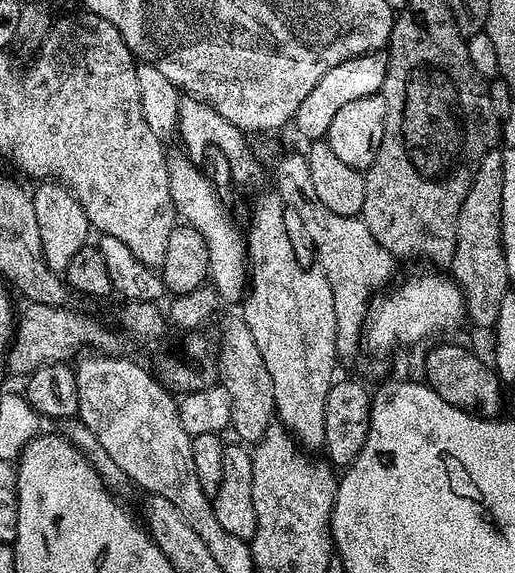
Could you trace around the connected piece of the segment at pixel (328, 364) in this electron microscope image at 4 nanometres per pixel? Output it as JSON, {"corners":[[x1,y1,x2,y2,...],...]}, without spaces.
{"corners":[[274,190,263,192,255,200,251,221,245,228,245,259,249,273,249,287,242,301,241,318,265,358,265,370,273,378,273,398,278,421,295,437,296,444,308,453,320,451,325,442,325,398,337,379,337,314,333,310,333,290,318,266,303,268,287,229,287,216,283,199]]}

